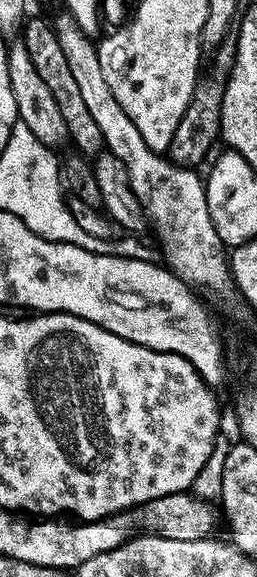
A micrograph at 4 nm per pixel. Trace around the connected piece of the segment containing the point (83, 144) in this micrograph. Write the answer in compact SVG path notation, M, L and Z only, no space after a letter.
M30 19L22 27L22 32L24 31L22 41L26 45L26 53L30 53L30 61L34 61L34 69L38 69L38 74L42 76L42 82L50 88L54 101L58 101L58 110L62 113L62 121L66 121L71 146L76 146L73 148L84 157L95 156L104 147L102 129L98 129L94 117L90 117L86 105L82 102L82 93L78 90L77 83L74 82L74 73L70 73L70 64L66 62L66 53L62 53L62 47L58 45L56 32L49 20L47 23L44 19Z

